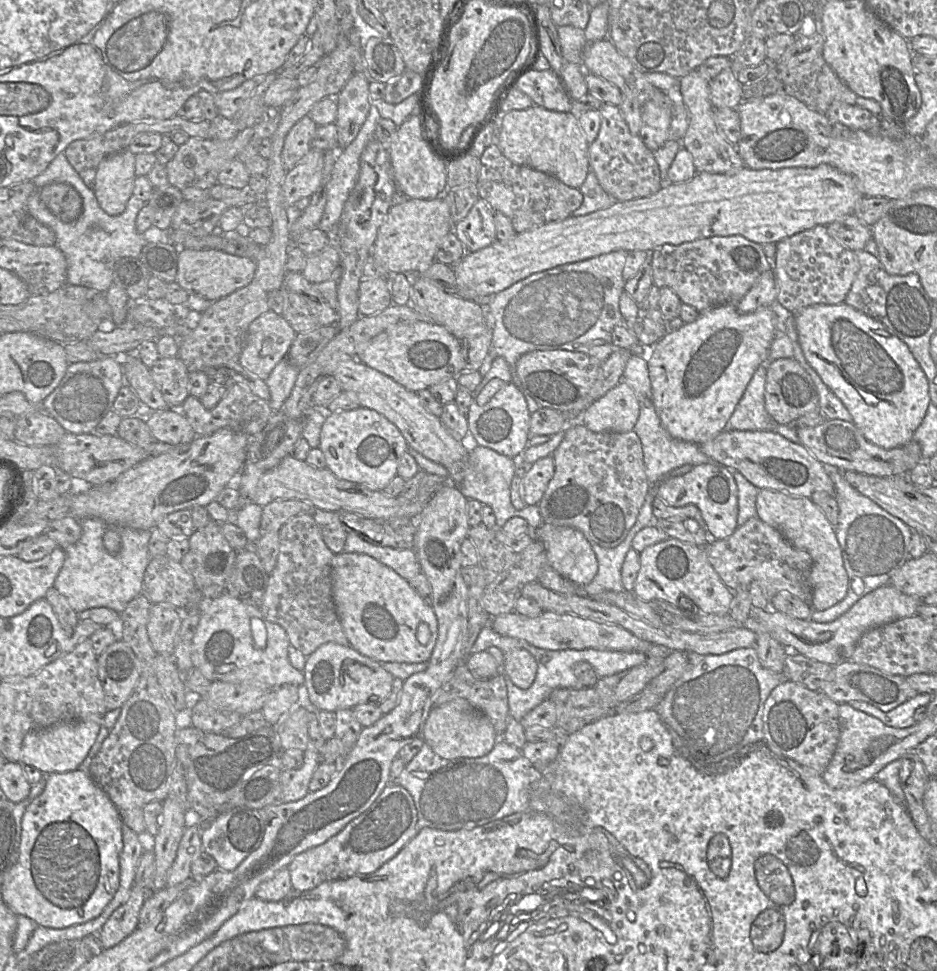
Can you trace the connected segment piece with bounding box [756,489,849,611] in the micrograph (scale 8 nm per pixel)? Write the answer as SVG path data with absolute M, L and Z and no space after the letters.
M761 489L756 500L756 516L778 530L797 549L806 551L813 563L808 581L812 588L810 605L814 611L828 609L842 601L849 590L849 577L844 567L835 526L810 499L784 492Z

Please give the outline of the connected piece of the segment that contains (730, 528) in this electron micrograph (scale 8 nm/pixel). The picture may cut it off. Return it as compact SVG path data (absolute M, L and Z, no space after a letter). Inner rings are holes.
M717 463L684 465L656 484L656 497L674 507L696 506L705 521L707 533L717 540L731 536L738 528L738 488L726 467Z

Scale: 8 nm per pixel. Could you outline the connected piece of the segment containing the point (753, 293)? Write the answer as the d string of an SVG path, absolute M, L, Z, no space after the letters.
M772 271L763 273L746 295L737 309L740 313L751 313L761 307L772 307L777 298L777 285Z

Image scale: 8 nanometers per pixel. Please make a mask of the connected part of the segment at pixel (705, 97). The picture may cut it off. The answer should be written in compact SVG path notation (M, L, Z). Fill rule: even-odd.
M695 70L678 80L674 92L665 93L677 95L689 112L689 126L681 140L681 145L682 148L686 149L692 155L697 172L713 174L736 173L745 167L745 164L736 146L725 138L719 128L714 115L714 107L710 101L709 81Z

